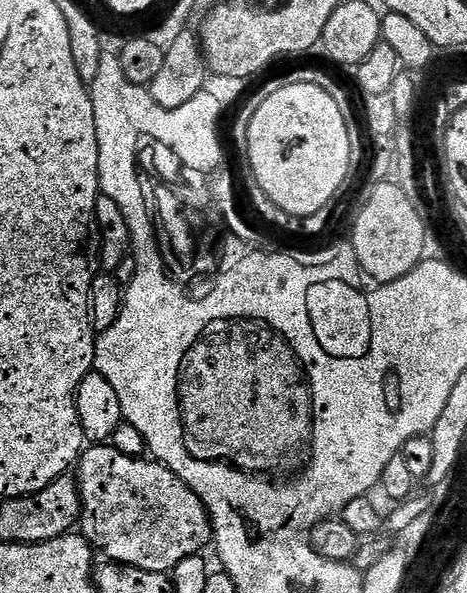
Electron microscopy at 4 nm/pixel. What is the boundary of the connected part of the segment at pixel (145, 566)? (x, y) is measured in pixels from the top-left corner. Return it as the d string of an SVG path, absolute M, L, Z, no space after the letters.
M93 443L82 452L79 460L75 465L75 480L79 486L81 495L81 515L79 518L79 529L86 541L93 546L98 554L106 553L110 562L118 565L130 565L131 567L139 567L143 571L151 571L152 573L172 574L173 569L183 559L189 556L195 556L202 552L204 545L207 546L214 540L213 525L209 519L209 512L205 510L205 505L195 495L195 491L191 491L187 487L187 483L183 483L183 479L179 479L169 470L166 465L162 465L156 459L142 459L141 457L128 457L121 454L120 451L114 449L109 443Z

